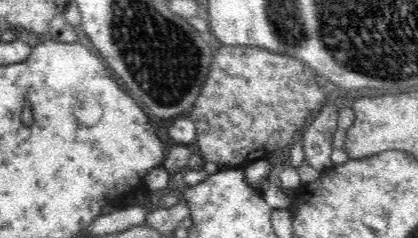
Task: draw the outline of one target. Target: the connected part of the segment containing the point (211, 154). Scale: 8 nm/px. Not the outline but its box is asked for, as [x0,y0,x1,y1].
[189,45,326,171]

